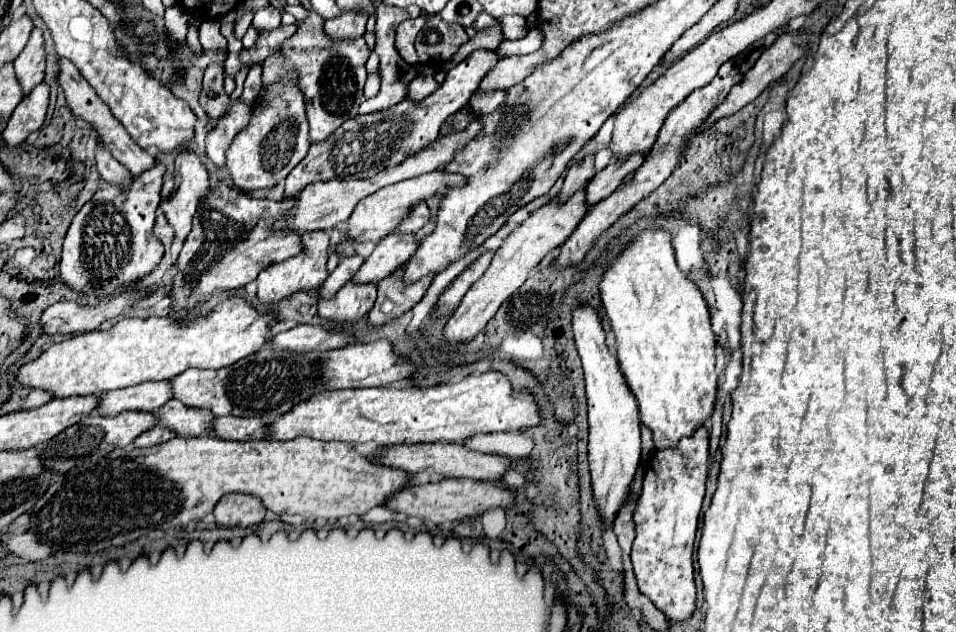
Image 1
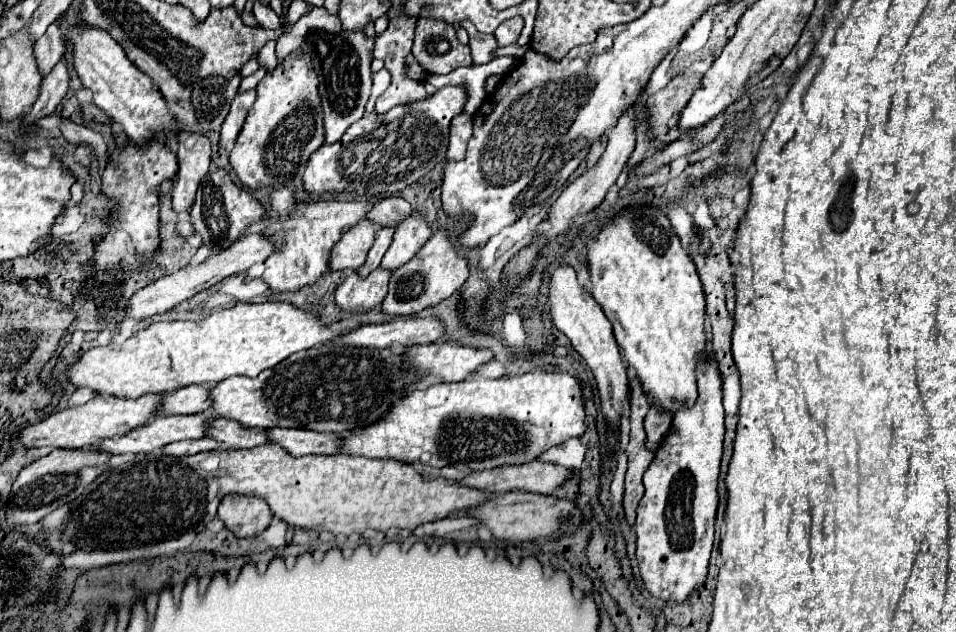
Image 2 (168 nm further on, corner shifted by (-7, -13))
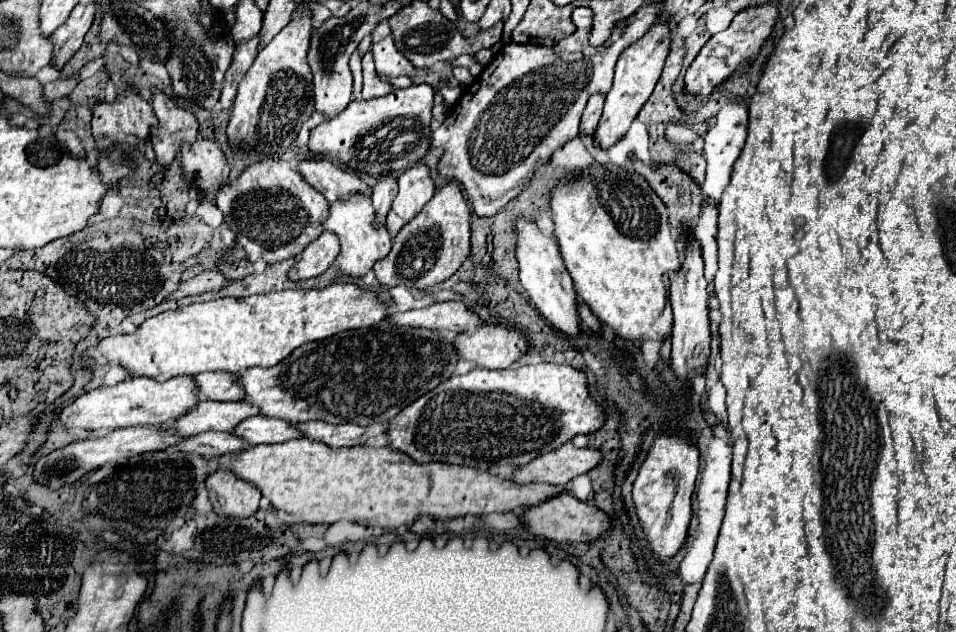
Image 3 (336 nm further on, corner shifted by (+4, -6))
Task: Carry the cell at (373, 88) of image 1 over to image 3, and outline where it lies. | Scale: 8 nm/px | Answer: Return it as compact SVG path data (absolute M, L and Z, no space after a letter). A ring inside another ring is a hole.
M356 49L350 59L350 69L354 75L354 91L362 89L362 53Z

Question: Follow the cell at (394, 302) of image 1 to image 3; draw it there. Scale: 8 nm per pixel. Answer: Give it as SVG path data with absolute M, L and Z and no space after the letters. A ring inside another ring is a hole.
M446 183L434 193L428 205L420 209L420 213L410 221L410 225L402 227L402 231L394 237L392 251L382 261L378 261L378 265L374 265L374 271L376 279L388 289L400 283L408 285L410 289L428 289L432 285L450 279L458 271L458 267L466 261L468 255L470 255L470 207L462 197L460 187L456 183Z

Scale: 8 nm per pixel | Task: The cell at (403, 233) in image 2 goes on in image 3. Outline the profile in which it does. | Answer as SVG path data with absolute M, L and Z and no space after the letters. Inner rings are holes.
M422 163L412 165L404 173L400 173L398 185L400 185L400 191L386 217L386 225L392 237L432 199L436 189L430 177L430 167Z

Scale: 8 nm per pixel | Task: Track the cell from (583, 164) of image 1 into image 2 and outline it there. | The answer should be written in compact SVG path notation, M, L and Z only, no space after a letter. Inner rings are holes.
M603 136L601 140L597 140L591 150L589 150L589 156L587 156L587 168L593 168L593 164L597 164L597 160L601 158L603 150L605 150L605 144L607 144L607 136Z

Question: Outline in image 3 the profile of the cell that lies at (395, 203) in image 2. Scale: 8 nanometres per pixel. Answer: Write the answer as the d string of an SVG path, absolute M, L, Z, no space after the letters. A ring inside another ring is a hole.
M304 157L296 161L300 173L304 175L304 179L316 187L328 203L334 203L338 197L356 193L356 191L366 191L370 193L370 185L366 185L364 181L358 179L358 175L342 171L340 167L336 167L330 159L324 157Z

